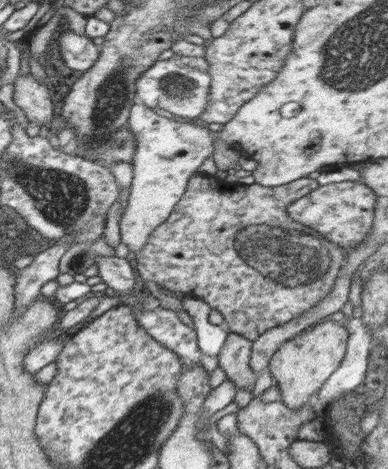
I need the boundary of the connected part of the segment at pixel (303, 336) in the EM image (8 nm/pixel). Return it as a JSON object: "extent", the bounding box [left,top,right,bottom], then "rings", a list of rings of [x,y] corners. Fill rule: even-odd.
{"extent":[270,322,348,408],"rings":[[[319,322],[309,332],[301,332],[275,351],[270,360],[270,374],[279,387],[282,401],[289,408],[304,406],[339,368],[346,353],[348,336],[347,328],[343,328],[339,322]]]}

